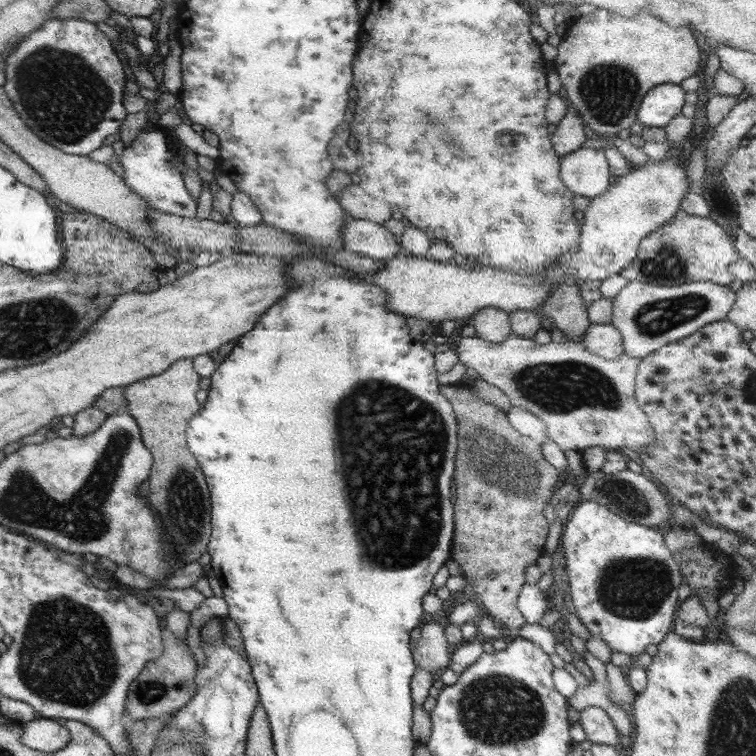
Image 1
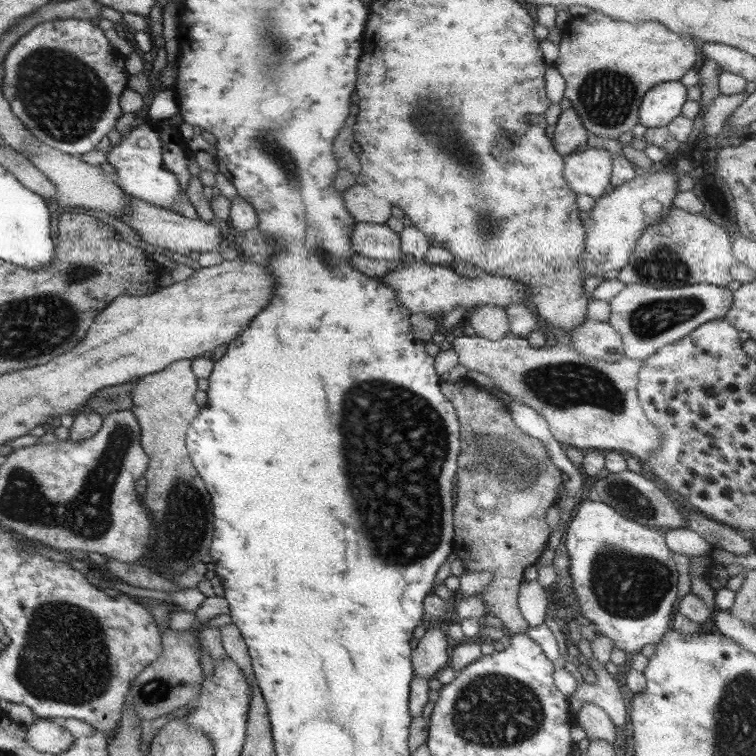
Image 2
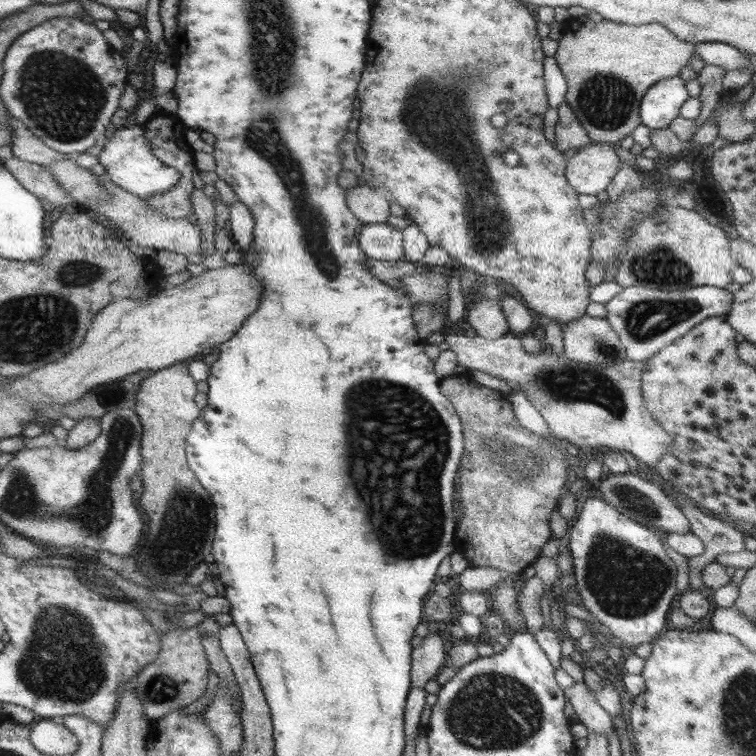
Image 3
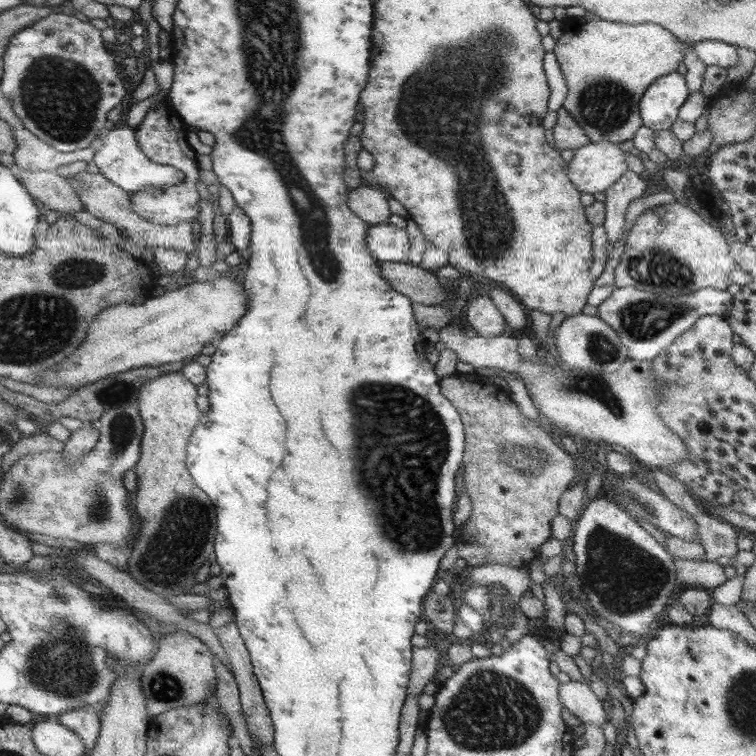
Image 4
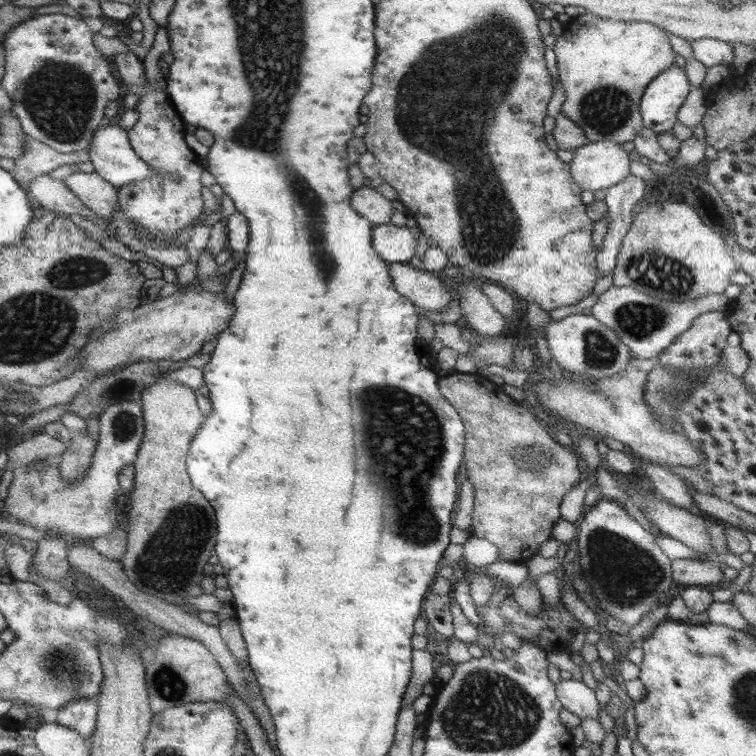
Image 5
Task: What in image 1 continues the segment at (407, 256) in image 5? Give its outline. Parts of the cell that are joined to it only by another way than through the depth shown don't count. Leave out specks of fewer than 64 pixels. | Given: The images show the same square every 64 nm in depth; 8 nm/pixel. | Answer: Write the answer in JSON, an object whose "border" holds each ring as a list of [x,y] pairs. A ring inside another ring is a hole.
{"border":[[[353,219],[343,226],[343,248],[379,261],[390,260],[403,252],[395,236],[384,225]]]}

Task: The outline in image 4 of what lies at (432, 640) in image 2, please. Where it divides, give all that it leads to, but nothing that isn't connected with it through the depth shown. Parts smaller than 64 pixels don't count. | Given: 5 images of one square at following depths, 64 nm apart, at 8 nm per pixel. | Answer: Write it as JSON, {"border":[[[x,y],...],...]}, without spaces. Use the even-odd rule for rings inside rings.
{"border":[[[434,645],[414,647],[413,674],[409,678],[408,695],[419,696],[428,682],[433,681],[440,669],[439,653]]]}

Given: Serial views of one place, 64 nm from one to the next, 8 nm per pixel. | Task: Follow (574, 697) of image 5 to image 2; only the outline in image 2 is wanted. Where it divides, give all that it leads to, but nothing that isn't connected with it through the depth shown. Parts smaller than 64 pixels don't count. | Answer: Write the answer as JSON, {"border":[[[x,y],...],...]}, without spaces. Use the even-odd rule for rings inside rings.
{"border":[[[585,702],[576,710],[576,724],[581,726],[589,740],[600,739],[613,743],[616,738],[616,725],[609,714],[595,704]]]}

